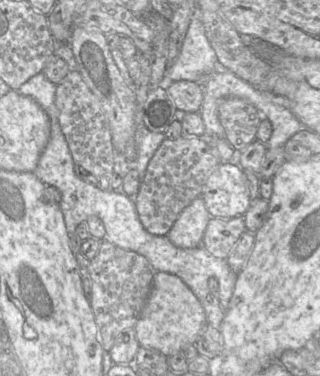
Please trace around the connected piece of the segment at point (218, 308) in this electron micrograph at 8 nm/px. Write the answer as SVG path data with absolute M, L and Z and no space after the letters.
M40 72L22 84L16 91L35 100L50 119L50 137L33 173L44 185L54 186L61 193L58 205L63 214L67 233L75 233L78 224L86 221L90 216L97 216L104 225L105 240L122 249L144 256L156 271L172 273L180 277L203 306L207 323L215 328L220 328L225 310L228 308L234 292L238 273L231 270L226 259L213 256L202 245L182 249L173 245L167 236L150 234L138 218L132 197L127 196L121 190L101 190L77 176L68 144L58 121L58 110L55 105L56 87L56 84L48 80L43 72Z

